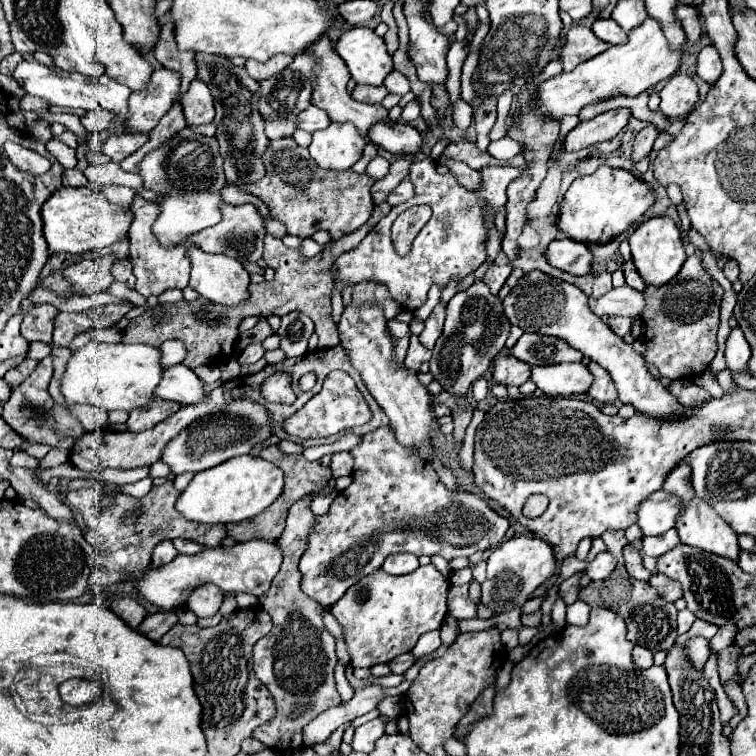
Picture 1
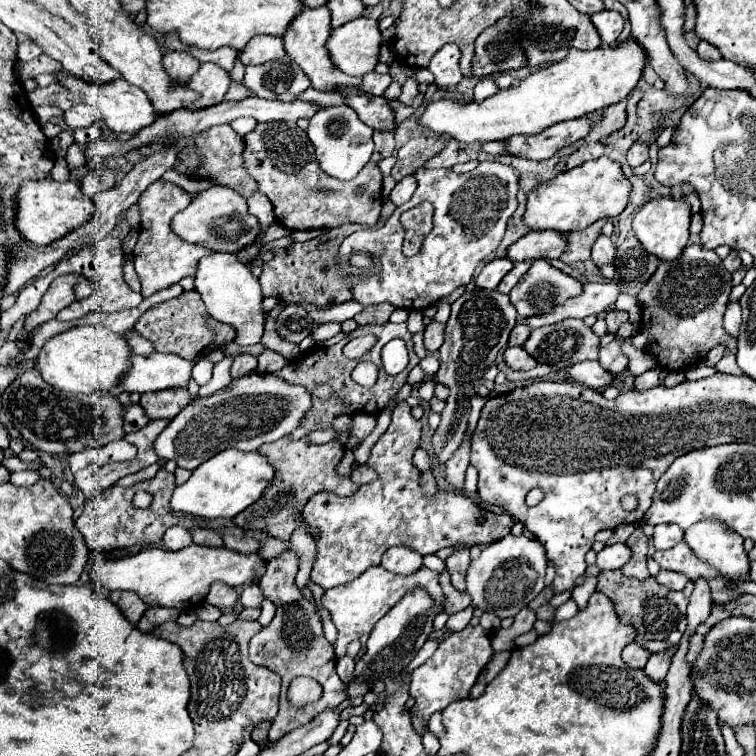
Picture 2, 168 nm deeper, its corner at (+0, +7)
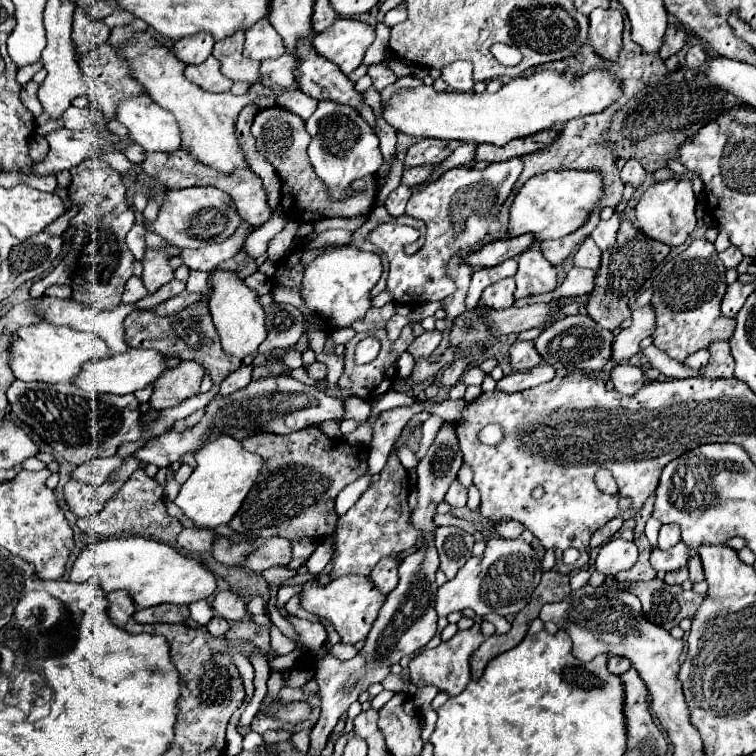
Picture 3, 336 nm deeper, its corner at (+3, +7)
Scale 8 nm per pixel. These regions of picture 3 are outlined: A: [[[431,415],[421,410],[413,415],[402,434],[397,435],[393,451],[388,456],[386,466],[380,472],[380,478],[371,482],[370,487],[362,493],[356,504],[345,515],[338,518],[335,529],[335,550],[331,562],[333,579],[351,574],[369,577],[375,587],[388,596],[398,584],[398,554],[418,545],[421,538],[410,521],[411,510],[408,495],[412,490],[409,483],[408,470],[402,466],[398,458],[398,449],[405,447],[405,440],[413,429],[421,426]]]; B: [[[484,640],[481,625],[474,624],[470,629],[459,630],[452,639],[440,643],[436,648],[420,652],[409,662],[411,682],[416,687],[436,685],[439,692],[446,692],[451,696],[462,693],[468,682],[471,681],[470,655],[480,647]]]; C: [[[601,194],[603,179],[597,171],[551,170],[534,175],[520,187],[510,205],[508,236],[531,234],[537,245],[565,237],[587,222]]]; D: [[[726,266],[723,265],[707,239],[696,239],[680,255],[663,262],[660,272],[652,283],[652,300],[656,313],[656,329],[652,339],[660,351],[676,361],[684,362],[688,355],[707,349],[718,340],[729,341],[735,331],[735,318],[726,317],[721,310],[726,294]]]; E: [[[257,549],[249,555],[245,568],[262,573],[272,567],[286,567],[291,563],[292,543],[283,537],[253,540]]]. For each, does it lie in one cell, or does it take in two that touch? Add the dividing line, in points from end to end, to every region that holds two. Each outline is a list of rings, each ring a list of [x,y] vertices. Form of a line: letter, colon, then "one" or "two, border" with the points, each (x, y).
A: two, border (397, 557), (382, 558), (373, 567), (369, 576)
B: one
C: one
D: one
E: one

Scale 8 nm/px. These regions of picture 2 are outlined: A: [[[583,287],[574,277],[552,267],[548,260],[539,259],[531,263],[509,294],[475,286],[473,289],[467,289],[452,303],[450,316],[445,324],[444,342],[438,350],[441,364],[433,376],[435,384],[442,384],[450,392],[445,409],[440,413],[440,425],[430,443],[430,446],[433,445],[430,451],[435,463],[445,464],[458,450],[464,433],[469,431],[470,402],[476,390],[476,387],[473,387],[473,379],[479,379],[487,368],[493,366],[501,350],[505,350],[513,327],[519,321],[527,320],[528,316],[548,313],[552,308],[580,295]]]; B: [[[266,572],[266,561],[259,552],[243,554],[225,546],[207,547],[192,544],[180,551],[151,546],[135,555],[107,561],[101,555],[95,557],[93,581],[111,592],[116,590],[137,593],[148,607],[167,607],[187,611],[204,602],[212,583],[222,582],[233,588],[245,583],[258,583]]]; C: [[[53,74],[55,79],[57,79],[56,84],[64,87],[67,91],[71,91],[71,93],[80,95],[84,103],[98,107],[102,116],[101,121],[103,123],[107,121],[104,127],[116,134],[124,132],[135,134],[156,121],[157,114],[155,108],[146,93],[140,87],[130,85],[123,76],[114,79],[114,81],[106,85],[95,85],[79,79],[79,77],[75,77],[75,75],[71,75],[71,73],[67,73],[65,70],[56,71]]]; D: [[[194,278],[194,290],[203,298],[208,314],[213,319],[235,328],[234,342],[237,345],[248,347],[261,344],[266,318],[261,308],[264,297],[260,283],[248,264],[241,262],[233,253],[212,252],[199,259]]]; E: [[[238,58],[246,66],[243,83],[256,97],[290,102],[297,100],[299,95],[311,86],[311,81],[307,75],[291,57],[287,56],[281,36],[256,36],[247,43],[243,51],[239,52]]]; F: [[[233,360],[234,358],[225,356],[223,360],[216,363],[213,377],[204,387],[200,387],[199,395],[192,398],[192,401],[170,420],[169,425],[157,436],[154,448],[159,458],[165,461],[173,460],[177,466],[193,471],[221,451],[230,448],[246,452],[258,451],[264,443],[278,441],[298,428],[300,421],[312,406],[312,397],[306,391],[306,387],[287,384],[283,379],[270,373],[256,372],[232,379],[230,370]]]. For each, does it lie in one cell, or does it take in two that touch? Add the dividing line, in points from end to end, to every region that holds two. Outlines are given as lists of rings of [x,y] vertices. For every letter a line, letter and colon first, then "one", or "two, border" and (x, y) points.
A: two, border (508, 294), (509, 301), (516, 310), (519, 320)
B: one
C: one
D: one
E: two, border (286, 54), (267, 62), (246, 66)
F: two, border (232, 379), (225, 386), (214, 390), (207, 396), (198, 396)

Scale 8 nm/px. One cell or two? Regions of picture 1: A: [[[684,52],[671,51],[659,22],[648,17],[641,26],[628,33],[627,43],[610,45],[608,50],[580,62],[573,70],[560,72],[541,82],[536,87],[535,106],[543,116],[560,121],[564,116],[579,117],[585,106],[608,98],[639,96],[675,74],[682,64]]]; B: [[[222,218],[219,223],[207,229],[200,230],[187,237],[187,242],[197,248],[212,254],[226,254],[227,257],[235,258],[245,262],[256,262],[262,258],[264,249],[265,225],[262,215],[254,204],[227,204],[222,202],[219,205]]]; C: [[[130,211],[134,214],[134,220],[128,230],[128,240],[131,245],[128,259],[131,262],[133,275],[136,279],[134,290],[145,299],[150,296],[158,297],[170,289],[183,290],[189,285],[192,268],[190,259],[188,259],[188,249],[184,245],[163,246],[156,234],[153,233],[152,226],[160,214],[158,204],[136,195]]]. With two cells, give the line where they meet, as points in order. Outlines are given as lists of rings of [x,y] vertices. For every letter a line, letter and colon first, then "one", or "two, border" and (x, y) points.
A: one
B: one
C: one

